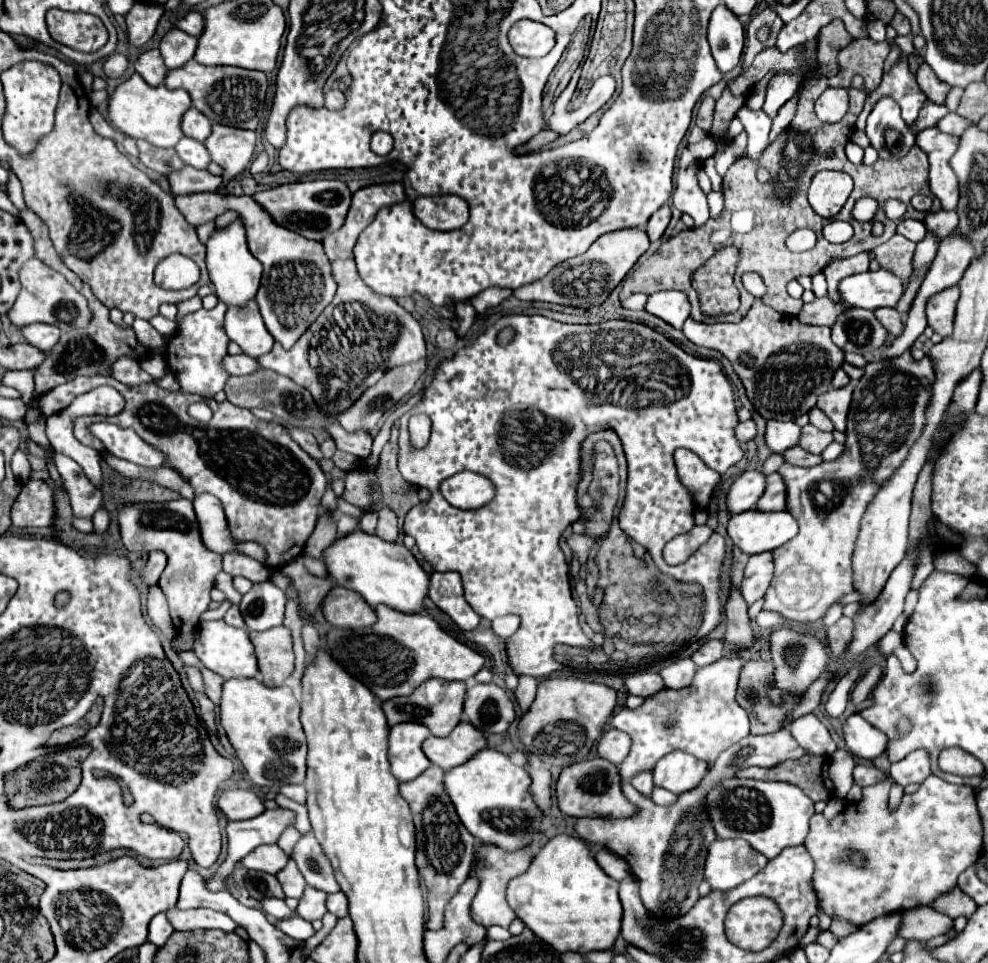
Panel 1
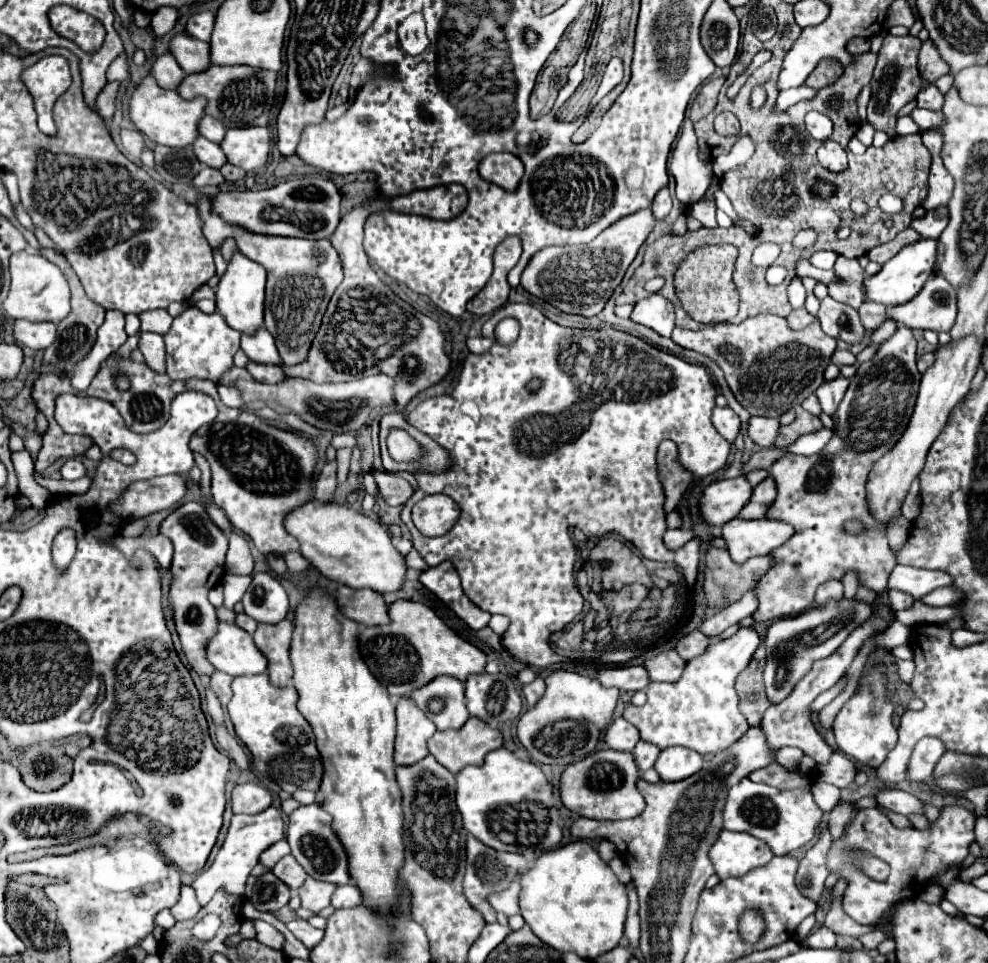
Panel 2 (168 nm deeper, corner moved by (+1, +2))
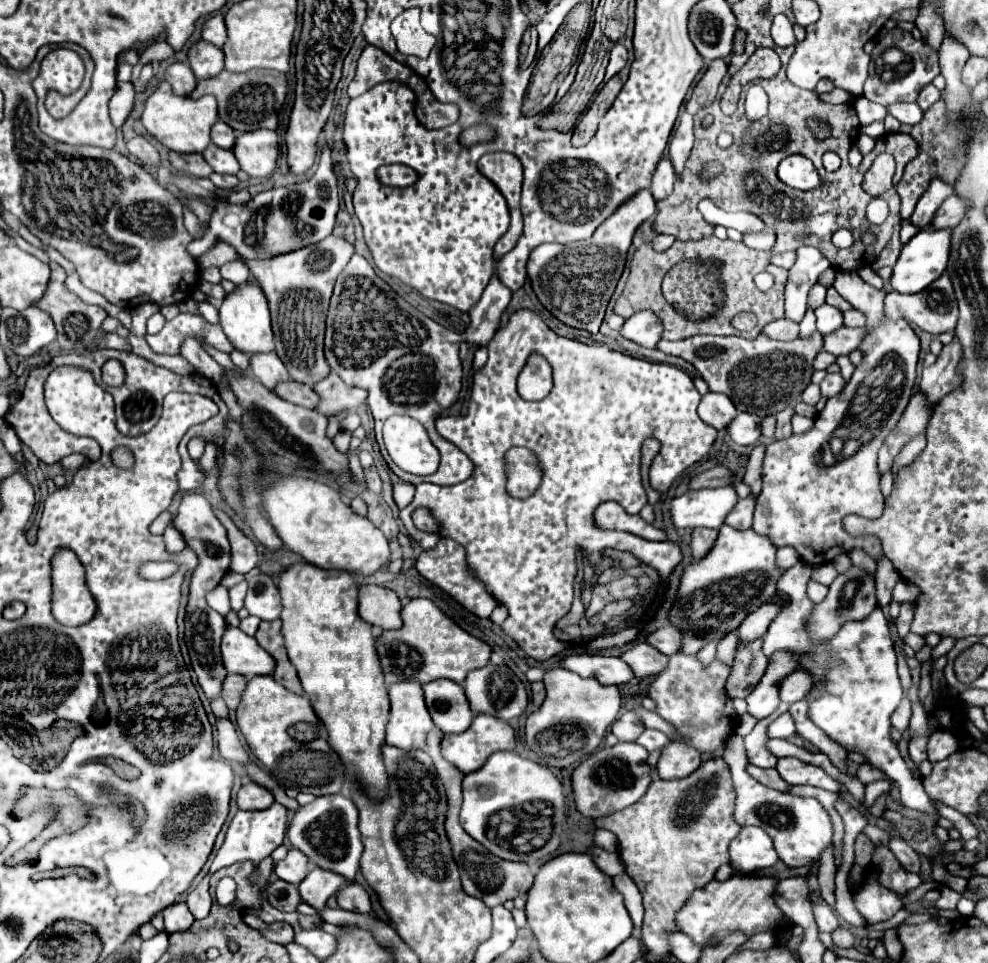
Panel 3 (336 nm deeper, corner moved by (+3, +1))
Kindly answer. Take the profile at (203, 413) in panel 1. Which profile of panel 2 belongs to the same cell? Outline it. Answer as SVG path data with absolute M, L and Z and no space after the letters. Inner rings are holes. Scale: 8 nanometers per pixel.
M188 307L178 315L164 335L166 341L166 371L168 377L188 381L188 379L208 379L220 385L220 377L232 369L232 357L240 349L240 333L226 325L226 319L216 313L204 313L198 307Z

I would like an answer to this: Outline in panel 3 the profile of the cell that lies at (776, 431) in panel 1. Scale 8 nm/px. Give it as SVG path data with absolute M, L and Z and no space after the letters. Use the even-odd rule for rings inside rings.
M738 412L738 416L726 428L728 436L742 446L752 446L760 438L760 418L756 414Z

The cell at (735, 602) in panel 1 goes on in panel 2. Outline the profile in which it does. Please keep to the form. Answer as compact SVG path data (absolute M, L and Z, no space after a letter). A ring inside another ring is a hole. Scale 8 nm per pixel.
M708 549L704 575L708 605L714 611L722 611L738 601L754 585L754 581L768 571L770 563L770 557L754 557L738 565L732 561L726 549Z

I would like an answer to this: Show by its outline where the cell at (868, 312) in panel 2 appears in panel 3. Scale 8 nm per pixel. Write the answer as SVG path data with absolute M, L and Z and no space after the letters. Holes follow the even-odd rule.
M854 308L842 312L842 316L844 316L844 326L850 326L850 328L862 328L864 322L866 322L864 314L858 312L858 310L854 310Z

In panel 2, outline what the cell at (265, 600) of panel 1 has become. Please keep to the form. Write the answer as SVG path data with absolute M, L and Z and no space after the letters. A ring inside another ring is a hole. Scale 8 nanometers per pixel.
M266 571L254 573L248 591L244 593L244 613L258 623L274 625L288 613L288 595L280 581Z

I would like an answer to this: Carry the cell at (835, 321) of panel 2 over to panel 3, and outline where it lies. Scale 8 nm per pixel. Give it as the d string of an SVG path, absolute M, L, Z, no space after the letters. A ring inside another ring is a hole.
M822 304L814 310L818 318L818 332L820 334L830 334L842 326L842 312L830 304Z

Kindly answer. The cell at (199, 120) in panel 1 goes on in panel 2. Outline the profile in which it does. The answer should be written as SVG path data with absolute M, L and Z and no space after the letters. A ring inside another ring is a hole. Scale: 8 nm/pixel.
M204 115L202 121L198 121L198 133L214 143L220 143L224 139L224 125L220 121L216 121L214 117Z

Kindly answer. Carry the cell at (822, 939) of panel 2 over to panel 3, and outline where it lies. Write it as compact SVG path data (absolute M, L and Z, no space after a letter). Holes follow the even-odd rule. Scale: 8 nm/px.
M814 902L812 912L814 912L814 918L816 918L820 932L832 932L832 930L838 928L838 918L828 904L816 904Z

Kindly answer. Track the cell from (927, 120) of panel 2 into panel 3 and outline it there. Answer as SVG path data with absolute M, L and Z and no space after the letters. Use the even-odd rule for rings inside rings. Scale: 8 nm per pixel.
M904 102L892 104L892 106L886 106L886 110L902 124L918 124L922 120L922 110L914 102L912 104L904 104Z

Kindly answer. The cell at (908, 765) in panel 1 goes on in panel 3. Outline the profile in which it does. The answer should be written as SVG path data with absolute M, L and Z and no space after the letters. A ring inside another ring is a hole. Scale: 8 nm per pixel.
M936 730L928 740L928 760L938 762L958 750L958 738L950 730Z

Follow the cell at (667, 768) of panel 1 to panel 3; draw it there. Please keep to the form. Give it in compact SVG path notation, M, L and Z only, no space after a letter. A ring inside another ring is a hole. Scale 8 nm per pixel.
M668 742L658 760L658 776L662 780L676 780L690 776L702 764L700 752L684 742Z

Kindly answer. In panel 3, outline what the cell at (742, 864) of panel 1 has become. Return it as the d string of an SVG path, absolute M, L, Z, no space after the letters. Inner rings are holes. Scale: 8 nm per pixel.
M742 828L730 842L730 866L740 872L758 872L778 862L772 838L760 828Z

